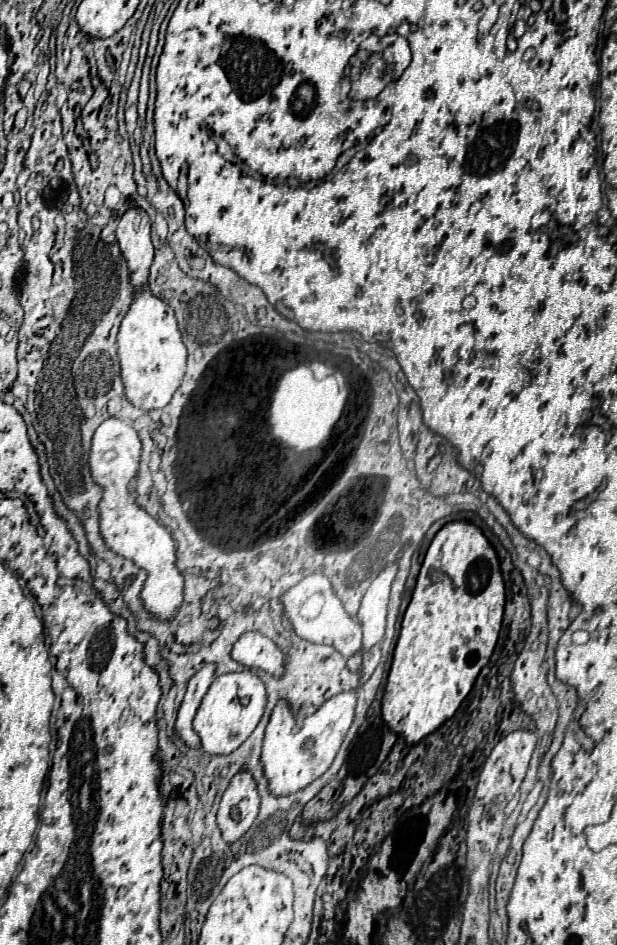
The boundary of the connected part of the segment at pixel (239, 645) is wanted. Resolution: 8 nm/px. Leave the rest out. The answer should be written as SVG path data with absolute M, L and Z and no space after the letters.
M258 631L240 635L230 655L244 667L264 669L268 673L284 673L284 653L280 653L280 649Z

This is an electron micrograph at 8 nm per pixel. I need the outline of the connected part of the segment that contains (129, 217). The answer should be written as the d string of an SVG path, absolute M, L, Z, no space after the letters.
M132 207L128 209L116 229L116 239L130 267L130 281L136 289L144 289L148 269L154 259L154 247L150 241L150 219L148 213Z

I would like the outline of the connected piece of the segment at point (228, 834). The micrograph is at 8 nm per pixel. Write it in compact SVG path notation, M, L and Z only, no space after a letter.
M248 771L234 775L218 809L218 827L222 831L222 839L226 843L234 843L246 835L258 815L258 807L260 797L252 775Z

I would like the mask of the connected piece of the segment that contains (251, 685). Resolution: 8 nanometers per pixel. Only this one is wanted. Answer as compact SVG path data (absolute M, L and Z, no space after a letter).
M234 671L218 675L204 695L194 717L194 731L202 739L202 749L210 755L228 755L238 749L256 729L266 709L266 687L254 671Z

